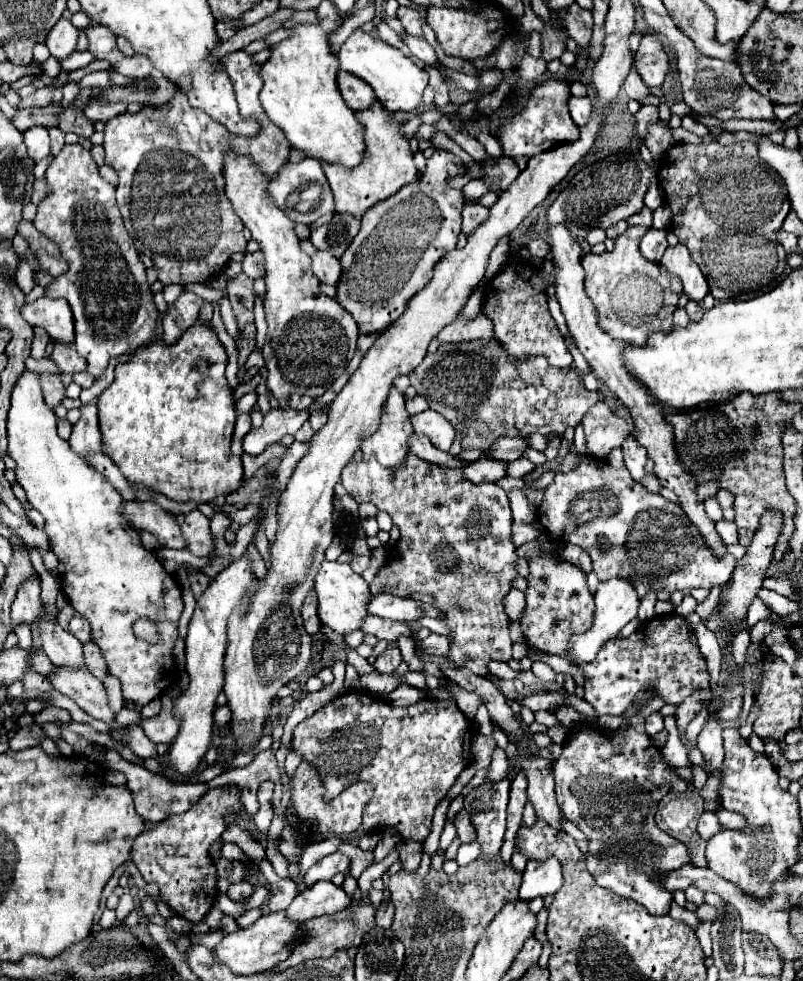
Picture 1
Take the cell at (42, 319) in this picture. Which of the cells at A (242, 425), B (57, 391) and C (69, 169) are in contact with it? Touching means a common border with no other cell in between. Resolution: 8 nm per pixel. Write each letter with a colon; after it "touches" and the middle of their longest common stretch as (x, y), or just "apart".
A: apart
B: apart
C: touches (70, 310)

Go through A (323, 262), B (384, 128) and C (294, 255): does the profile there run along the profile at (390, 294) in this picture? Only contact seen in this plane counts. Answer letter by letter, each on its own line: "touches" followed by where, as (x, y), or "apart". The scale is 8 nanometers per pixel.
A: touches (341, 271)
B: touches (391, 196)
C: touches (349, 313)

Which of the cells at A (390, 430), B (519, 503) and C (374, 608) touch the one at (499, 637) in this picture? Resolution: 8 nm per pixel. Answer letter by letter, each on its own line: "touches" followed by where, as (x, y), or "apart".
A: touches (386, 466)
B: touches (510, 507)
C: touches (391, 593)

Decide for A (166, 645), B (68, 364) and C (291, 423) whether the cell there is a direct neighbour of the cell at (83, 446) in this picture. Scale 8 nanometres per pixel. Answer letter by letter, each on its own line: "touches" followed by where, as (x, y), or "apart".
A: touches (75, 453)
B: apart
C: apart

